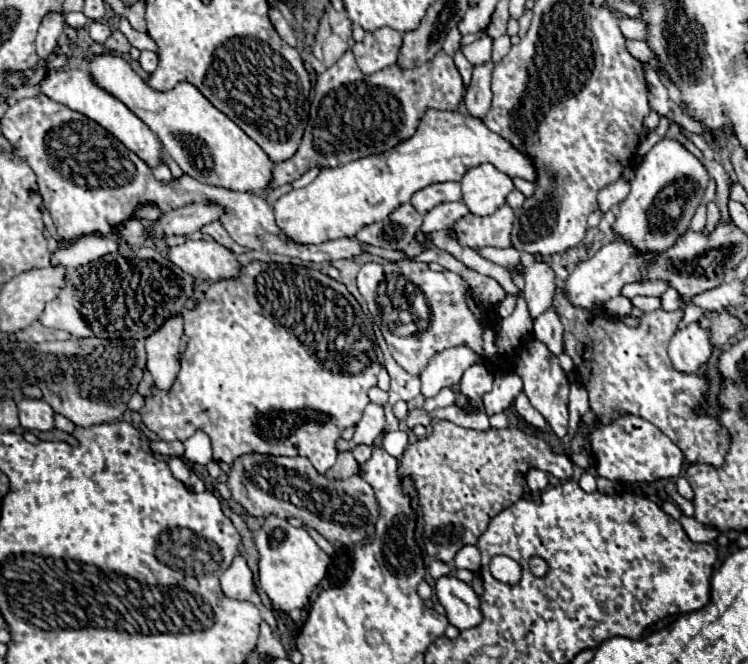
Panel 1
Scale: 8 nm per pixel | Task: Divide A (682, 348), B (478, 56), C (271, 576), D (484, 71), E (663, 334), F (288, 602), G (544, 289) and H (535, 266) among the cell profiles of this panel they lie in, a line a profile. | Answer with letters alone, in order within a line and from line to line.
A
B
C F
D
E
G H

